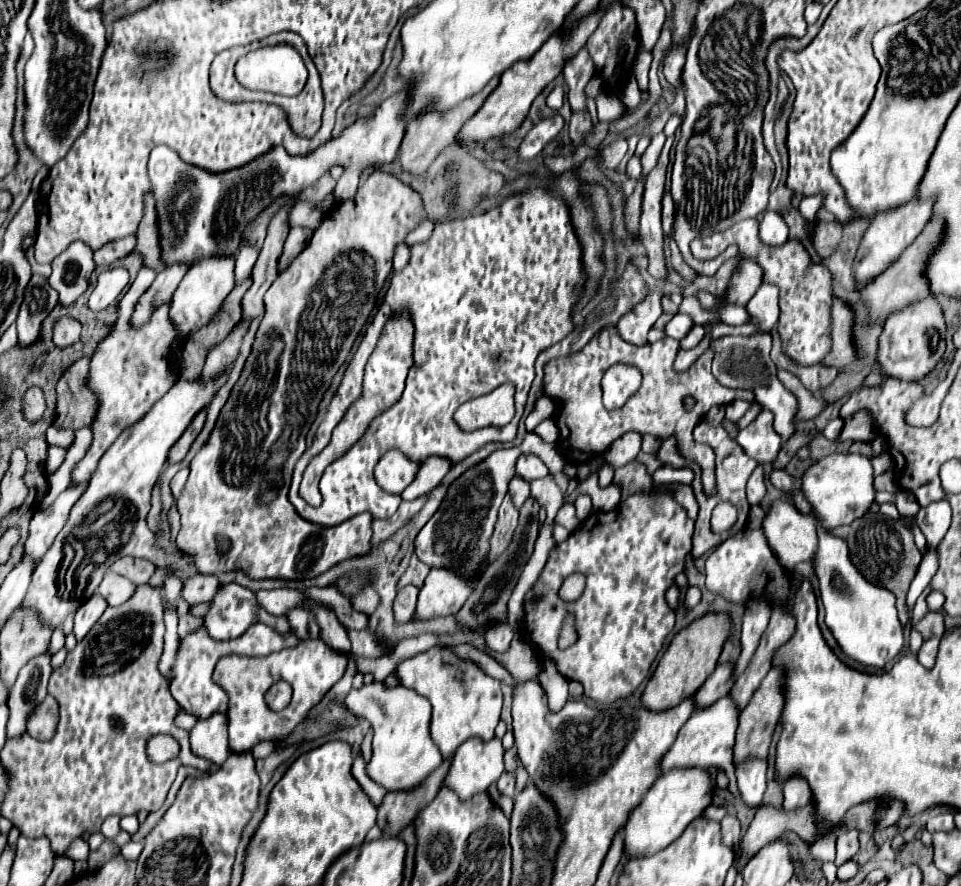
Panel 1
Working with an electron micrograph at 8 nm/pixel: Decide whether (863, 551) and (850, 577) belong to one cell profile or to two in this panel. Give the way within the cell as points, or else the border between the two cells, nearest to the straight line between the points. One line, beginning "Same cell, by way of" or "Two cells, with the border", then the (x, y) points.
Two cells, with the border (831, 531), (834, 536), (846, 541), (854, 566), (859, 568), (861, 573), (871, 583), (881, 585), (882, 588), (888, 590)

